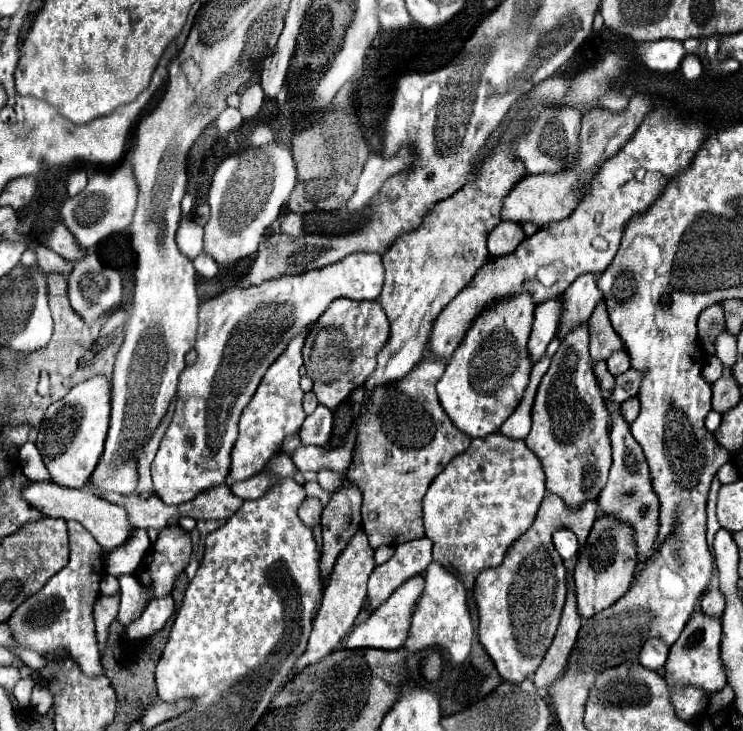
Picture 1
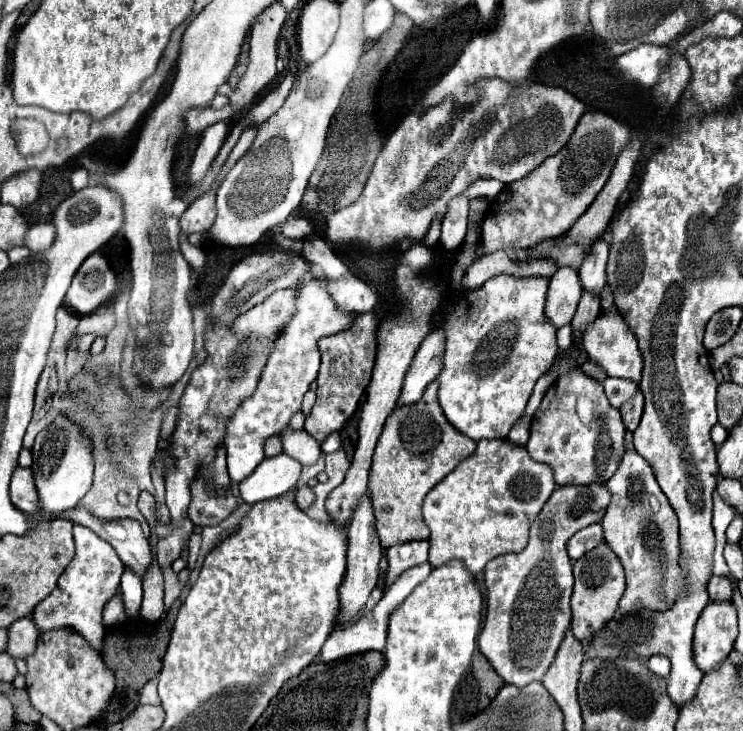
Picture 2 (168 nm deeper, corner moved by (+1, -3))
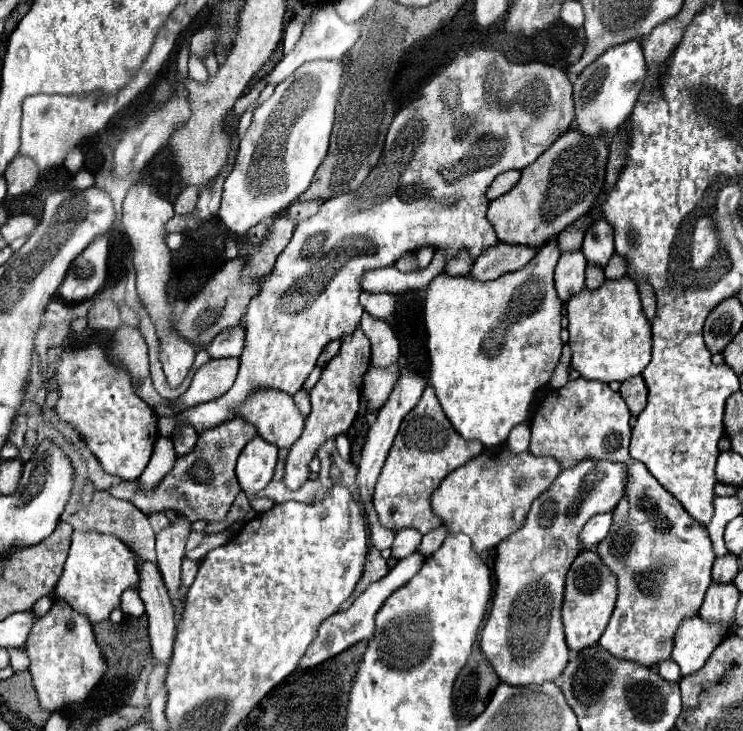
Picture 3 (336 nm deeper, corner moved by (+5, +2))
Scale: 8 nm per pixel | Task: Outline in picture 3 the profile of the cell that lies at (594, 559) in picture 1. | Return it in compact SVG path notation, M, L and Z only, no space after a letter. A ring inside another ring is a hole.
M582 551L568 571L566 591L564 591L564 605L562 605L562 623L566 631L566 643L572 651L582 651L598 643L600 635L604 633L610 615L616 605L616 579L610 569L598 559L596 551Z

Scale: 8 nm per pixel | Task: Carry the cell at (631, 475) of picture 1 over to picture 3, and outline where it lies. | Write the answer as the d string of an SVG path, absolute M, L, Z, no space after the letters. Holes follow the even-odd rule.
M634 461L630 465L630 487L626 489L626 497L614 509L614 527L610 535L598 543L598 555L602 557L604 565L616 575L618 579L618 601L612 613L612 619L602 633L598 645L606 649L610 655L626 661L640 663L648 669L658 667L660 661L670 659L674 647L674 635L684 619L698 617L702 607L706 589L712 583L710 571L714 561L712 543L704 525L696 523L678 499L668 493L646 469L644 463Z

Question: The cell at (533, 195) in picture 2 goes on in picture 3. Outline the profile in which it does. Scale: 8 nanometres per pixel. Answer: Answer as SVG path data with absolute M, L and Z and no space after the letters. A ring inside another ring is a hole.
M568 129L532 165L522 169L522 179L516 187L490 203L488 219L494 223L498 239L508 245L540 247L562 233L562 229L584 217L598 201L604 189L606 161L606 139L582 139L582 135Z

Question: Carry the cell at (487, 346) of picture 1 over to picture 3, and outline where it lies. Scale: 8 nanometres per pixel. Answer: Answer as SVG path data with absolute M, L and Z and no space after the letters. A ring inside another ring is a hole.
M550 239L538 249L528 265L490 283L474 283L474 279L466 277L438 275L428 285L424 321L428 329L430 383L436 389L446 417L464 439L480 441L484 447L504 443L512 427L528 421L530 405L536 393L548 385L562 355L562 301L554 287L554 267L558 259L558 241Z

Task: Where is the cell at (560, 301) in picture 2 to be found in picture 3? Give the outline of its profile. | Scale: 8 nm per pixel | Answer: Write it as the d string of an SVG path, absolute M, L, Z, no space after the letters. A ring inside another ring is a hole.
M568 251L562 253L558 265L556 265L556 291L562 301L568 301L572 295L584 289L584 269L588 261L582 253L578 251Z

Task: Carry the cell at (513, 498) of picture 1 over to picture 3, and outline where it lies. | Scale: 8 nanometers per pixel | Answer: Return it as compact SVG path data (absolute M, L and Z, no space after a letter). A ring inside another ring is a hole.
M506 445L484 449L484 453L444 479L432 495L432 509L442 517L450 533L464 531L472 539L474 549L482 553L522 527L532 501L552 485L560 471L562 467L554 457L510 455Z

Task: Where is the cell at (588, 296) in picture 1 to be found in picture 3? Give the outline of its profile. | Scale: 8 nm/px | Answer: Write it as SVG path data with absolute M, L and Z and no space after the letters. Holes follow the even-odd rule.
M598 217L594 225L588 227L582 251L588 263L598 263L600 267L614 255L614 227L604 217Z

